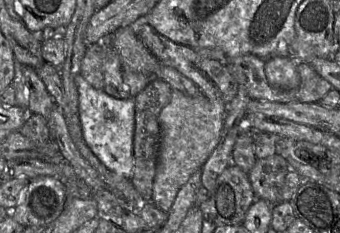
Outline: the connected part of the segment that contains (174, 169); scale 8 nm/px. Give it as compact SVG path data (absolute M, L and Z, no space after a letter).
M172 90L168 103L162 108L159 114L161 130L161 141L156 166L156 173L153 182L152 202L164 212L172 207L177 194L190 177L202 166L218 145L223 129L226 104L221 100L210 100L205 95L188 96L179 90Z

